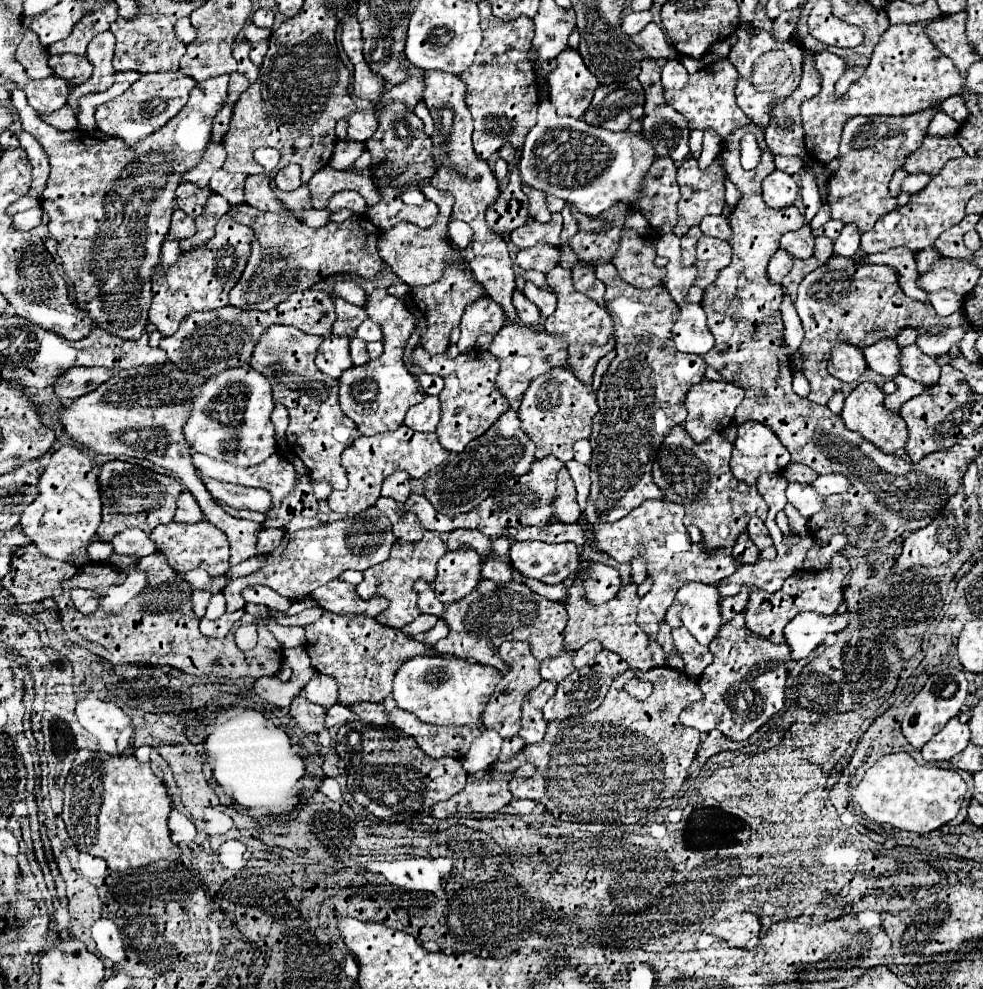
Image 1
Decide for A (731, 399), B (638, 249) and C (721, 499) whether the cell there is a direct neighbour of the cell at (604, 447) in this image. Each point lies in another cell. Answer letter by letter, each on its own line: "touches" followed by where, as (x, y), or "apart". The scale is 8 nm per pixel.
A: touches (685, 399)
B: touches (632, 284)
C: touches (654, 460)

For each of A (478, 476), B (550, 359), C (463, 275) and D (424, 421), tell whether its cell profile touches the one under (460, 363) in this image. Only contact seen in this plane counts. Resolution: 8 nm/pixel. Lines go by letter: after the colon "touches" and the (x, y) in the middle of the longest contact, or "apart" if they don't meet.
A: touches (483, 433)
B: touches (497, 375)
C: touches (433, 354)
D: touches (439, 412)

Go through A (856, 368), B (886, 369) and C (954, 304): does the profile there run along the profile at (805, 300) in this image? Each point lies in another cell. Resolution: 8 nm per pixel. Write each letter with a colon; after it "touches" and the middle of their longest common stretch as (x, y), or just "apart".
A: touches (830, 358)
B: touches (878, 342)
C: touches (940, 314)

